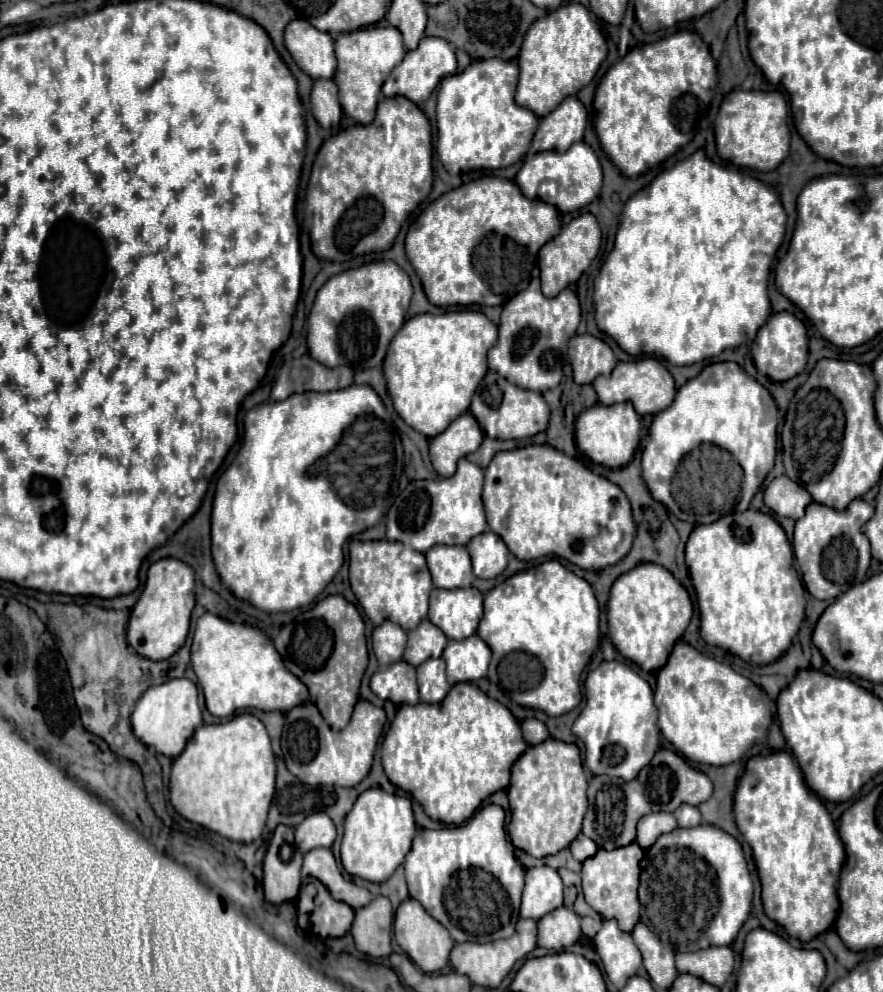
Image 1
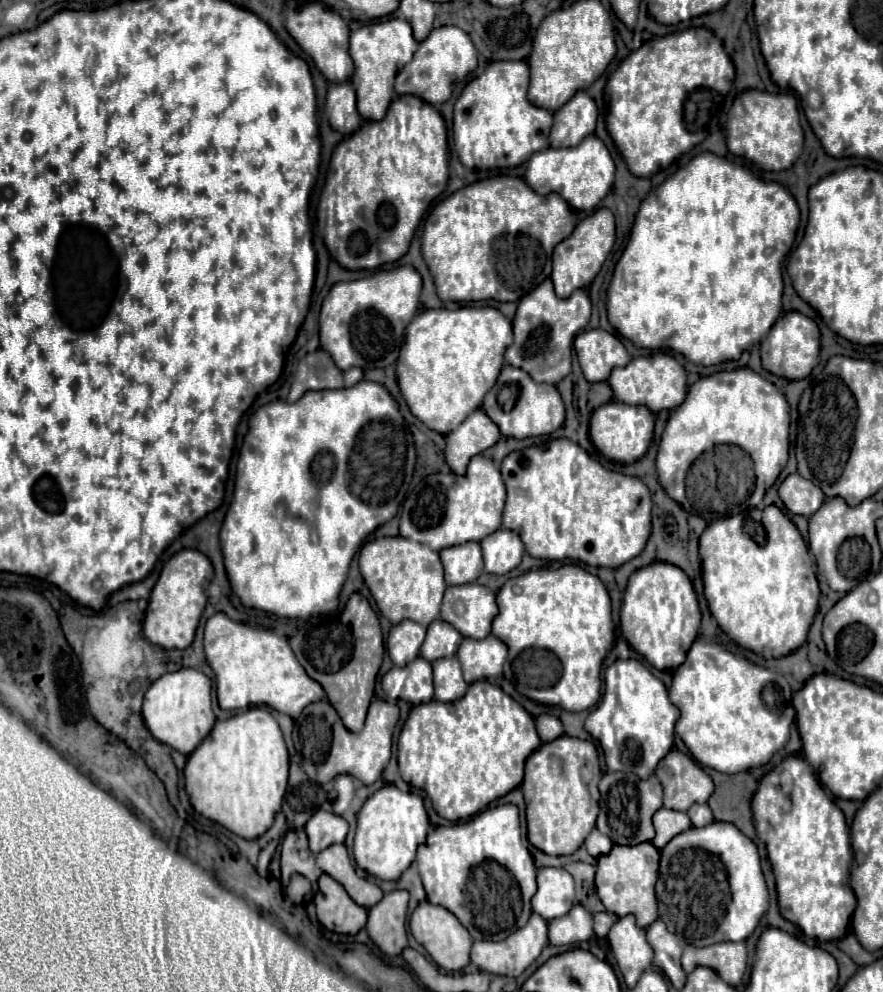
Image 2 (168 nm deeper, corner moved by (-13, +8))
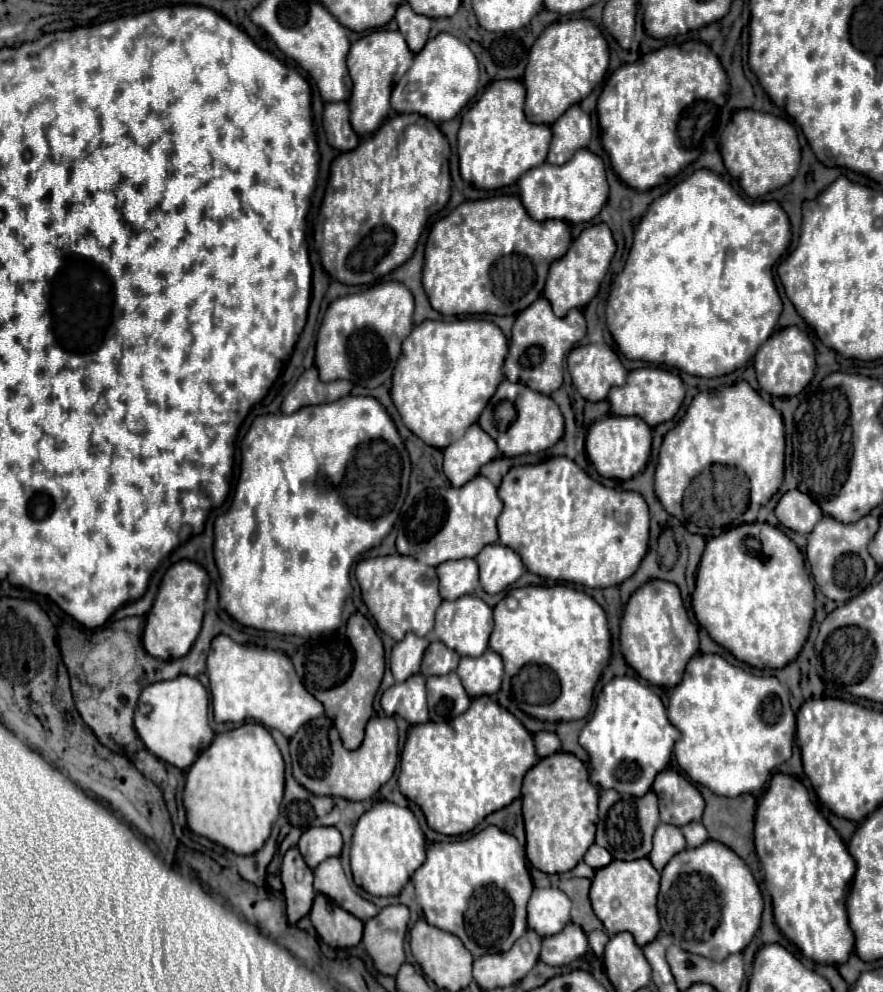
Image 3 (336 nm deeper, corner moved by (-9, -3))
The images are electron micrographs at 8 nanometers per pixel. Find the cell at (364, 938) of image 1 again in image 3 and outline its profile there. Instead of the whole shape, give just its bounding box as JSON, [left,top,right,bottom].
[363,904,409,976]

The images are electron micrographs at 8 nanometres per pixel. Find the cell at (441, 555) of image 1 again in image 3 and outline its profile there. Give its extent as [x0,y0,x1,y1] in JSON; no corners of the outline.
[437,558,479,600]

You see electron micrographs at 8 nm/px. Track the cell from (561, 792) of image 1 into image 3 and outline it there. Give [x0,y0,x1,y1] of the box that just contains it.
[523,752,597,874]

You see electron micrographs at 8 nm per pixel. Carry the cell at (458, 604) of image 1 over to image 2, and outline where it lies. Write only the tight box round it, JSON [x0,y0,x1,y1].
[441,583,497,639]

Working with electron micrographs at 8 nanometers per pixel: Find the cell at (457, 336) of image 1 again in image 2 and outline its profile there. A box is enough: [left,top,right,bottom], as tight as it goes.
[397,307,511,433]

